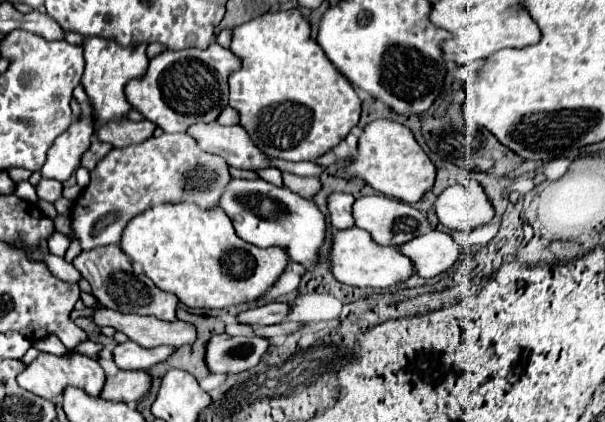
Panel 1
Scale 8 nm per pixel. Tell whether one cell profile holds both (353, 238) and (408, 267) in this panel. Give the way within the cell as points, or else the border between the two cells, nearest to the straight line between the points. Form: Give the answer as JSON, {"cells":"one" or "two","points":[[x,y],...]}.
{"cells":"one","points":[[377,262]]}

